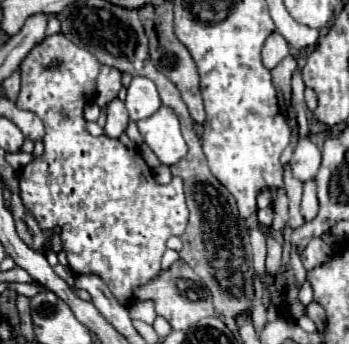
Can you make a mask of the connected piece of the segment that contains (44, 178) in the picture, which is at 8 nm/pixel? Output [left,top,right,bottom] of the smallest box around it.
[16,34,188,306]

